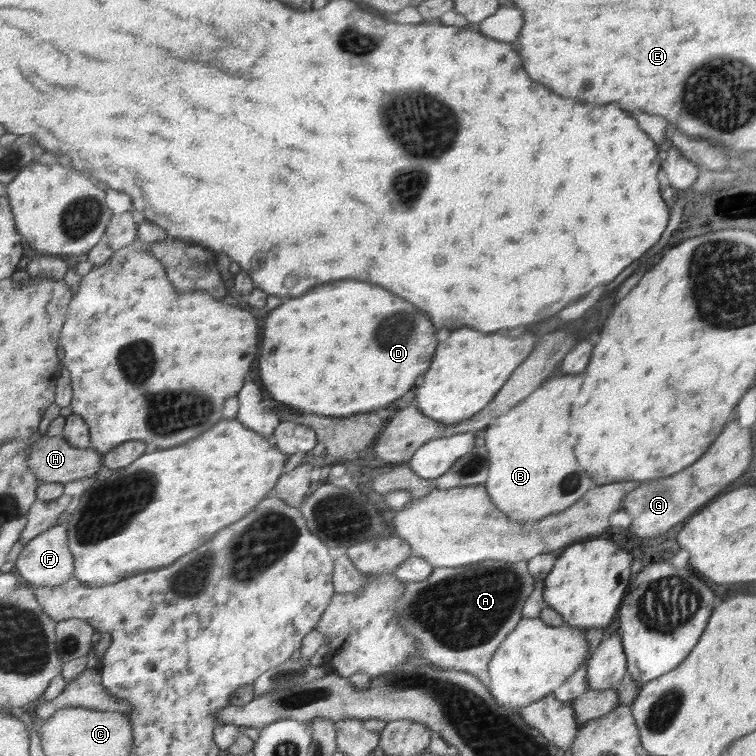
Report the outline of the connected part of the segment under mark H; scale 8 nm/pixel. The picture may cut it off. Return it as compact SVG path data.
M64 435L58 436L40 436L39 440L31 440L31 448L29 448L31 460L31 469L39 476L43 483L64 483L96 477L102 472L104 467L105 455L98 452L94 446L90 448L82 448L74 446Z

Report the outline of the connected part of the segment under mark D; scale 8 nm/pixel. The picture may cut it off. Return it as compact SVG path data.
M344 280L310 290L304 298L292 298L268 314L260 376L274 400L298 406L304 412L328 417L371 413L402 398L414 386L416 376L428 370L436 346L436 330L420 308L404 298L398 300L398 296L376 284Z

